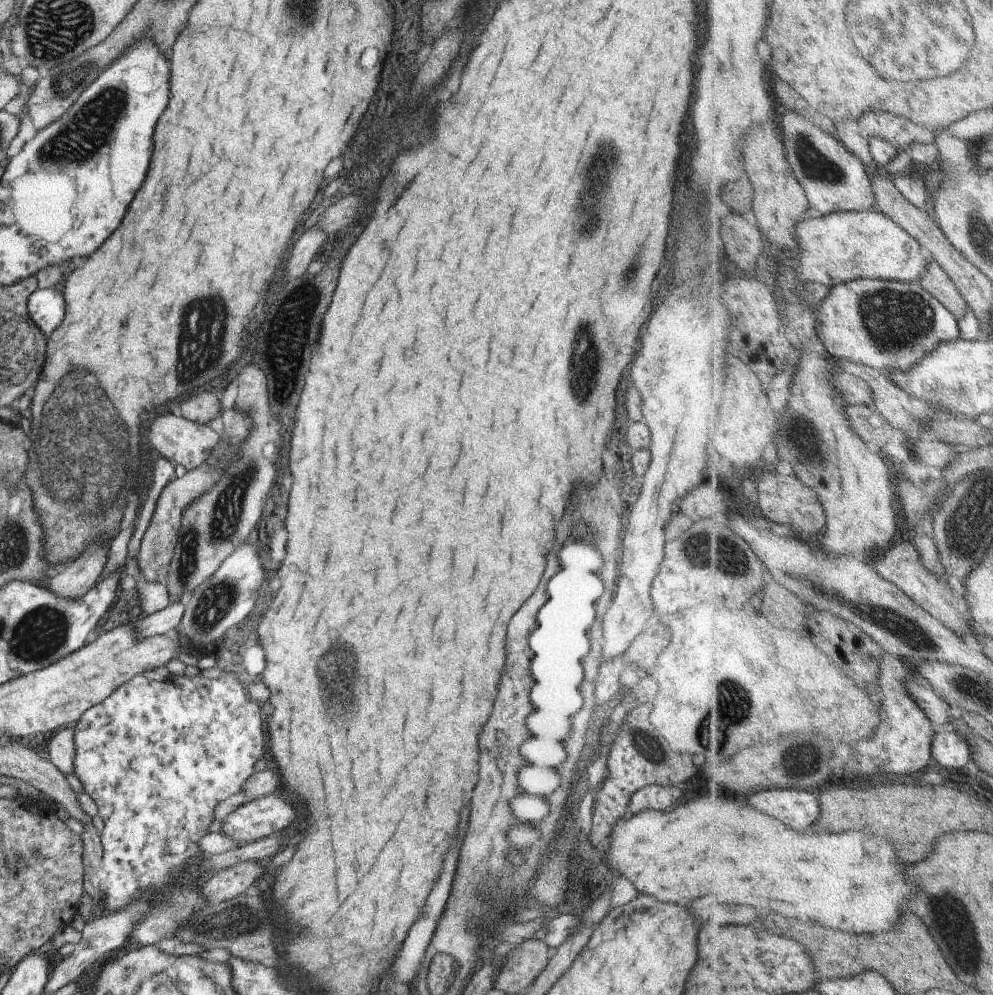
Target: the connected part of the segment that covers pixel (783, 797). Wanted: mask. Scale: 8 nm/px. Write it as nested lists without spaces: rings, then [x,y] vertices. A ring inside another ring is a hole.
[[[771,789],[747,796],[749,804],[789,824],[793,830],[807,830],[819,818],[820,804],[815,791]]]

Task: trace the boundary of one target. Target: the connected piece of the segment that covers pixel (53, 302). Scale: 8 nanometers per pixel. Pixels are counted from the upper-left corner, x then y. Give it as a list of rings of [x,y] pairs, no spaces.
[[[36,289],[26,300],[29,320],[43,333],[53,332],[64,315],[62,292],[53,289]]]

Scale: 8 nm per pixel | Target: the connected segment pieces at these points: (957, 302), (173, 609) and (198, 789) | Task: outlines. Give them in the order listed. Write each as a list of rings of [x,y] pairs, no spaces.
[[[934,258],[927,262],[927,268],[917,283],[921,284],[931,296],[937,297],[955,315],[956,320],[965,316],[968,302],[953,279]]]
[[[185,600],[169,602],[166,608],[146,615],[135,623],[136,638],[144,639],[152,636],[170,634],[180,623],[184,611]]]
[[[227,673],[215,680],[207,680],[198,676],[187,678],[180,675],[167,675],[165,680],[149,680],[144,674],[134,676],[113,692],[109,693],[99,704],[88,708],[77,720],[73,729],[74,757],[72,760],[72,774],[77,777],[83,792],[90,796],[97,807],[97,815],[103,822],[103,828],[98,832],[102,846],[102,859],[97,870],[97,881],[99,889],[104,894],[104,912],[112,913],[114,910],[132,901],[143,889],[149,889],[154,896],[154,892],[160,894],[158,902],[150,909],[150,912],[138,921],[132,929],[129,944],[131,947],[145,945],[156,945],[161,939],[169,938],[171,934],[180,927],[181,923],[188,923],[192,918],[192,912],[197,907],[207,905],[201,896],[203,879],[196,879],[186,883],[179,891],[170,886],[170,880],[181,870],[186,869],[186,862],[195,855],[202,855],[195,847],[195,842],[204,834],[216,829],[216,817],[212,815],[217,803],[223,799],[237,793],[241,785],[253,774],[253,764],[255,760],[263,754],[263,730],[261,730],[261,720],[259,720],[259,706],[249,700],[244,691],[244,686],[236,677]]]

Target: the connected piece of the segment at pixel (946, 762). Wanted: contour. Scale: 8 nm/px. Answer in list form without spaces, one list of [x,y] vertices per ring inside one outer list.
[[[950,728],[946,733],[936,734],[932,756],[937,774],[943,774],[951,769],[965,768],[972,761],[972,750],[966,737]]]

